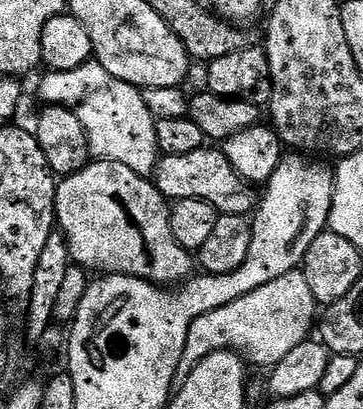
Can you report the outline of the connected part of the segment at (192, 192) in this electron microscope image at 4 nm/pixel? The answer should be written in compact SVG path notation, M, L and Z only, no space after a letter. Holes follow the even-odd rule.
M203 147L192 151L188 155L166 155L159 160L152 180L162 193L162 196L171 202L184 199L200 199L207 201L219 214L241 213L249 214L255 208L256 195L249 186L235 172L225 152L218 147ZM210 148L210 149L209 149Z

